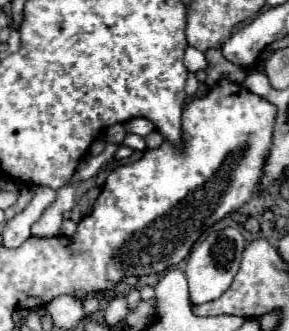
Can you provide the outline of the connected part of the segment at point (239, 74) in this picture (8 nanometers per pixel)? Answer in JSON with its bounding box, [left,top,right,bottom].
[206,48,250,86]

